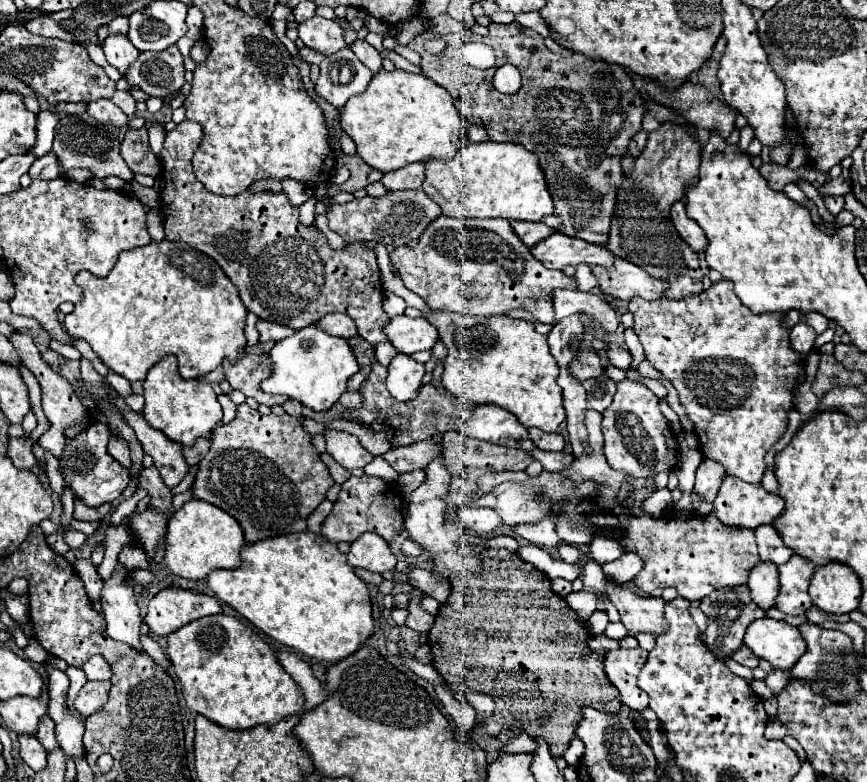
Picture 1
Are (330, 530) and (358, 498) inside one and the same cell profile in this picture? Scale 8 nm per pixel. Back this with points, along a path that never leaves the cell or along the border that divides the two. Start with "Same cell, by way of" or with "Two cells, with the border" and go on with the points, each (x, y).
Same cell, by way of (341, 513)

